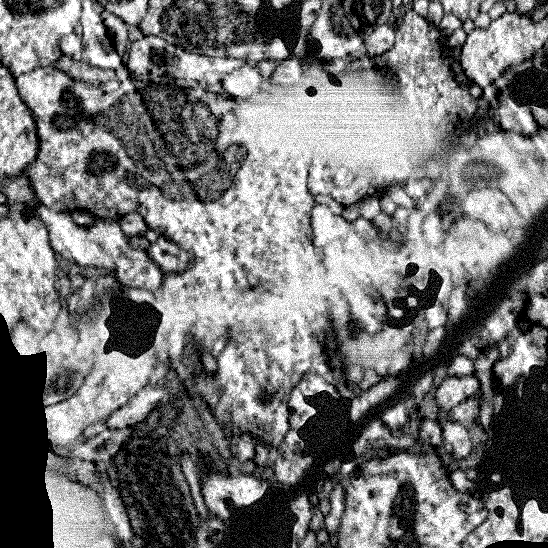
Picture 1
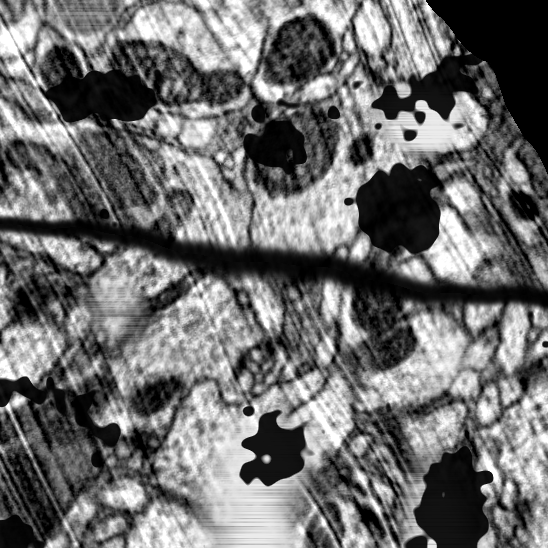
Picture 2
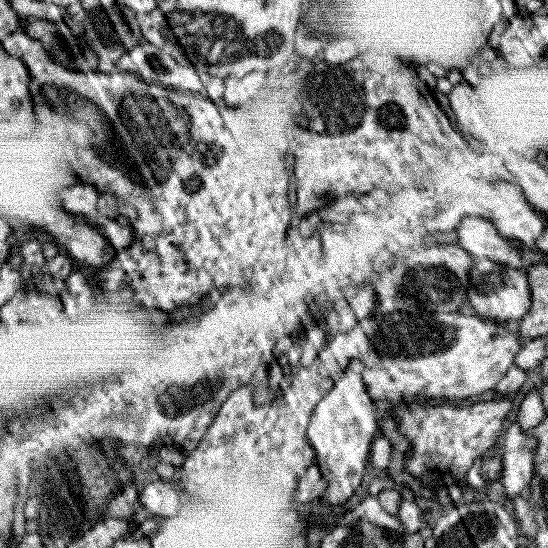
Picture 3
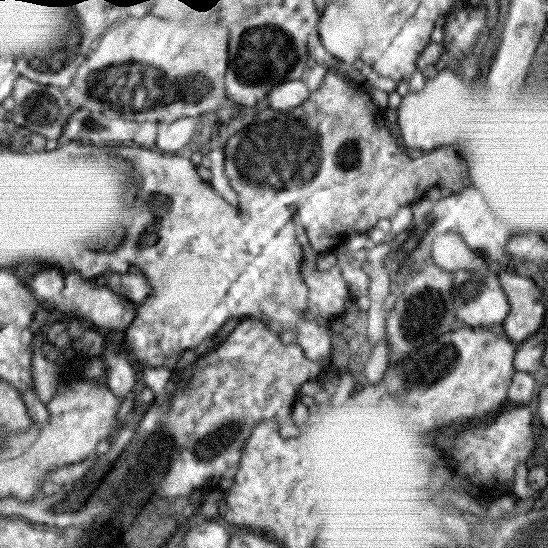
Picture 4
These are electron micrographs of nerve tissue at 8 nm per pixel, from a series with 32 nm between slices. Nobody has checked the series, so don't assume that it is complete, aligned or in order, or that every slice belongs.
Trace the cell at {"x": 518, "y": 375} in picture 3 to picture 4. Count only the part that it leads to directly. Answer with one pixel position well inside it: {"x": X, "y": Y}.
{"x": 523, "y": 392}

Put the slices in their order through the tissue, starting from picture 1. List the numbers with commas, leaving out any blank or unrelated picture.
1, 2, 4, 3

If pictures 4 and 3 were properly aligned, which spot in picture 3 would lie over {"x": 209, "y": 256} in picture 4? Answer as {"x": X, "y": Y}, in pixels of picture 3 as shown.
{"x": 205, "y": 221}

